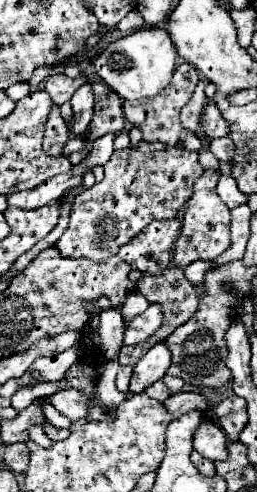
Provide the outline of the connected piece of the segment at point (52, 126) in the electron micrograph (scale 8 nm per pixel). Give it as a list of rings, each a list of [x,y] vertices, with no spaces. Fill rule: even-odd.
[[[53,106],[49,120],[47,120],[47,126],[45,126],[43,152],[47,152],[49,156],[61,156],[67,140],[69,140],[69,128],[59,114],[59,106]]]

